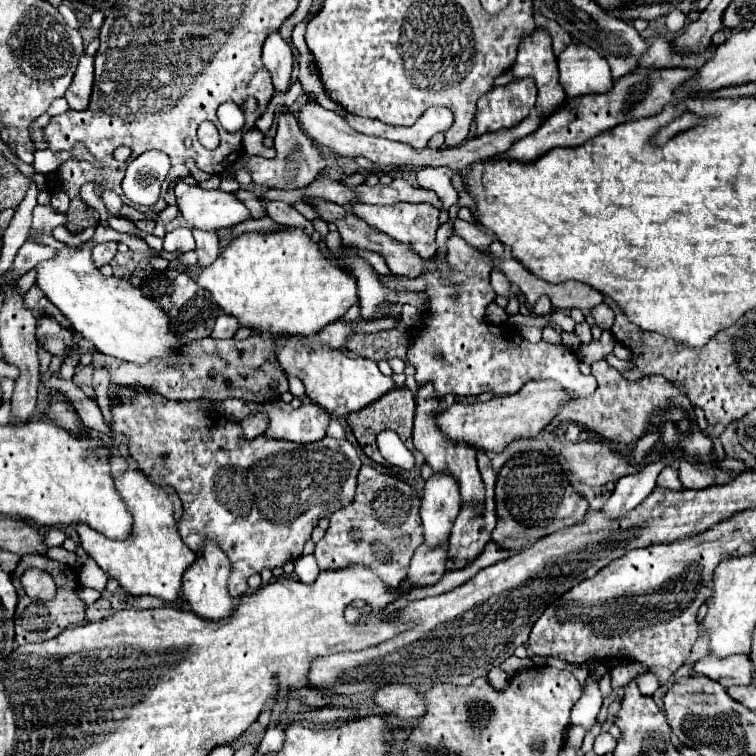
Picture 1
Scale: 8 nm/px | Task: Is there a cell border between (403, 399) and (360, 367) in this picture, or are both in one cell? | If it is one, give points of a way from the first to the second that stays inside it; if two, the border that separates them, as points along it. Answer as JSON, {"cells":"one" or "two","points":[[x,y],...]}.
{"cells":"two","points":[[344,421],[349,414],[365,409],[369,404],[379,400],[379,398],[385,397],[388,393],[393,393],[399,389]]}

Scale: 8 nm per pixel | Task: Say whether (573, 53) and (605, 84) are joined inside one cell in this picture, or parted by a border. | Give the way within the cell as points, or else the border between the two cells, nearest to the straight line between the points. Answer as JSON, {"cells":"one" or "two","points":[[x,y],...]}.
{"cells":"one","points":[[575,64]]}

